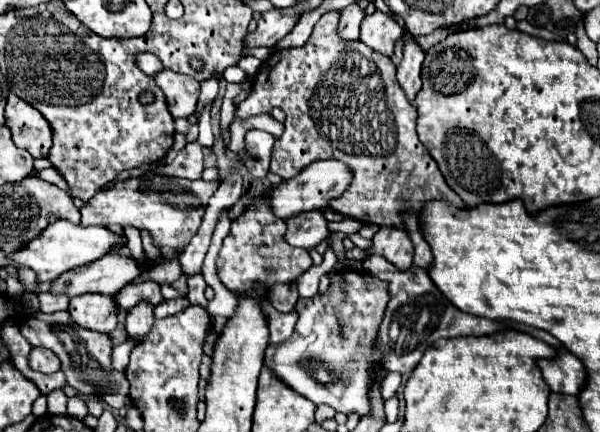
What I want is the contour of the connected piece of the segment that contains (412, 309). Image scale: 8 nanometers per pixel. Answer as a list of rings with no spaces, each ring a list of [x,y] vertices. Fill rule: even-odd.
[[[372,255],[364,261],[364,269],[380,280],[387,281],[389,295],[391,295],[379,327],[379,339],[375,339],[375,351],[381,355],[381,365],[385,371],[395,371],[401,375],[411,373],[419,363],[419,359],[423,357],[425,349],[441,337],[463,337],[463,335],[481,337],[481,335],[501,333],[507,329],[499,321],[491,321],[475,315],[463,315],[463,311],[451,307],[451,303],[447,303],[447,299],[439,295],[439,289],[433,287],[427,271],[417,265],[411,265],[407,271],[401,271],[387,259]]]

